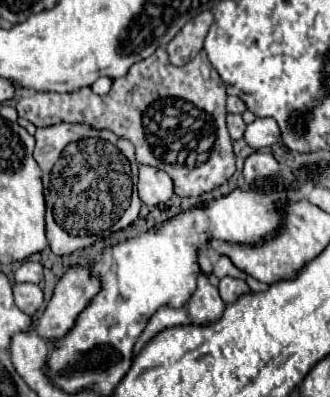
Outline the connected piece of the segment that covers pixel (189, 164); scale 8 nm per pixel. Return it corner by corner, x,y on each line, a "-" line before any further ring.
158,48
152,56
136,62
126,76
116,78
112,90
106,96
98,96
90,88
80,88
70,94
30,92
16,104
16,110
20,118
30,120
38,128
60,122
80,122
98,130
112,130
116,136
122,136
134,144
138,164
148,164
170,174
176,196
200,196
204,192
212,192
214,188
222,186
236,170
232,140
226,130
226,88
204,50
200,50
192,62
178,68
170,64
166,50

